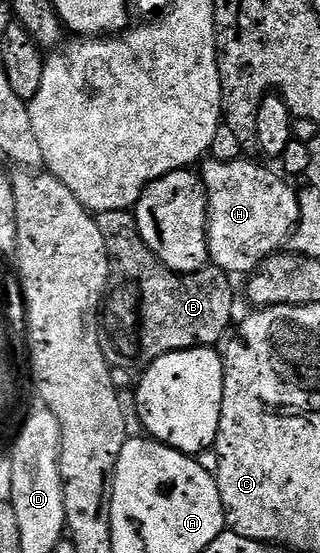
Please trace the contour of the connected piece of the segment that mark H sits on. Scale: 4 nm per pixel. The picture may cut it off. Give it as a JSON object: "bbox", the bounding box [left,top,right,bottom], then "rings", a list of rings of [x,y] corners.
{"bbox":[199,158,300,274],"rings":[[[209,158],[200,165],[199,175],[209,203],[209,259],[212,267],[222,268],[230,274],[252,274],[267,257],[286,247],[300,221],[298,189],[292,188],[288,179],[274,172],[261,164],[252,164],[247,158],[235,161]]]}

